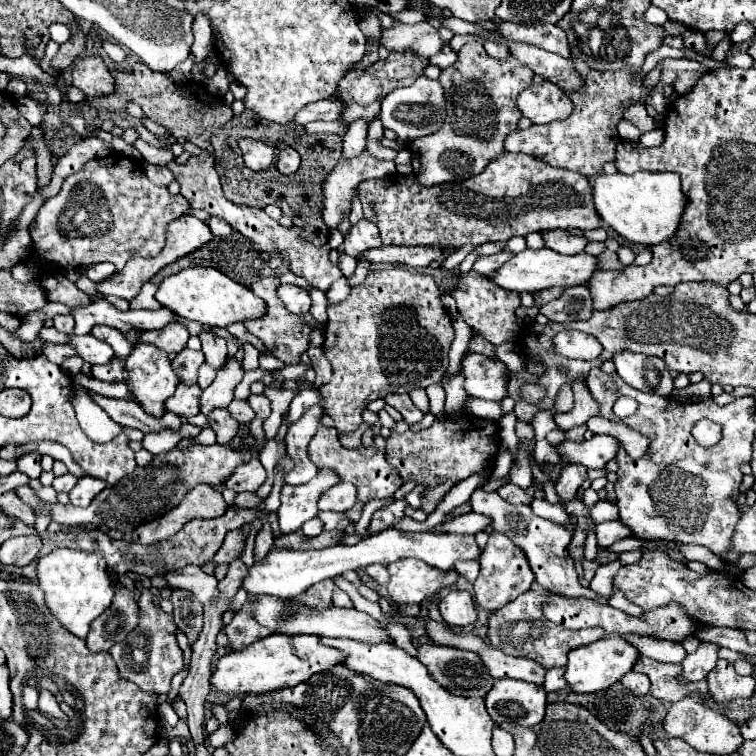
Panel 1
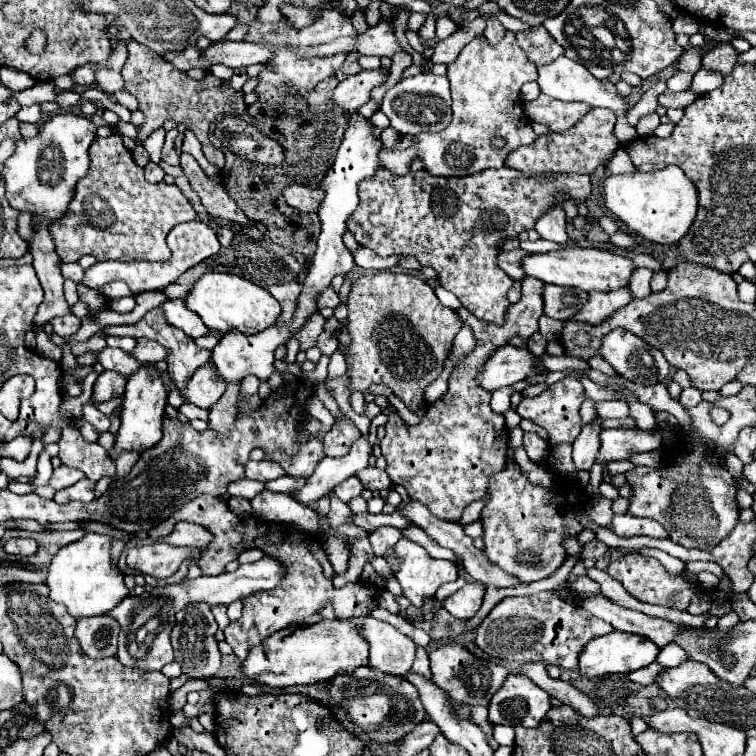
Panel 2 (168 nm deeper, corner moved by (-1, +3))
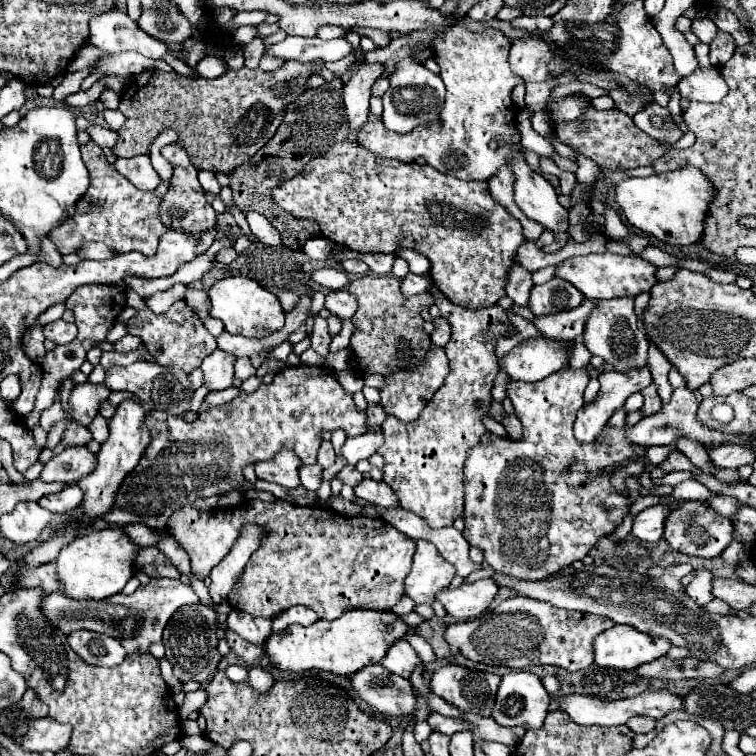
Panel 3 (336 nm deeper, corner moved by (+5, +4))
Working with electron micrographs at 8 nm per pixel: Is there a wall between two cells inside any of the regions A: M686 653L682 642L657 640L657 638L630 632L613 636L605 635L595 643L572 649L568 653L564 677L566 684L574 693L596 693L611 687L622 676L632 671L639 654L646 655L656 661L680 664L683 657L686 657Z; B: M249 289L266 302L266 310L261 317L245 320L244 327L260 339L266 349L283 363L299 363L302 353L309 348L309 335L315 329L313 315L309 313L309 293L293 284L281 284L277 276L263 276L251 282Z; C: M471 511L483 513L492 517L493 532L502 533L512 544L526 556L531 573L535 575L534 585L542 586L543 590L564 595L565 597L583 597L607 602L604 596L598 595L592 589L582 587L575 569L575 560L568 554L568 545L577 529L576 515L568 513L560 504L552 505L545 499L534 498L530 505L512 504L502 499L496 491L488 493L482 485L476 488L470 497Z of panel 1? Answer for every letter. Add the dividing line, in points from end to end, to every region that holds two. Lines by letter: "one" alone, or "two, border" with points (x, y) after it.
A: two, border (615, 635), (632, 644), (639, 653)
B: two, border (281, 284), (276, 288), (276, 293), (281, 303), (290, 312), (308, 312)
C: two, border (530, 505), (529, 507), (534, 513), (560, 523), (565, 523), (569, 516)

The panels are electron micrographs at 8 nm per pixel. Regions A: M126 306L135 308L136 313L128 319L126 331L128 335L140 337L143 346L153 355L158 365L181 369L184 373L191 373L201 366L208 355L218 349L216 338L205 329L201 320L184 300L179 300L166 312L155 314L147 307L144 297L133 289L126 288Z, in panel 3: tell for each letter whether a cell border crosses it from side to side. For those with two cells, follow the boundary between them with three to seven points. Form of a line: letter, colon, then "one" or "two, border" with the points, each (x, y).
A: one

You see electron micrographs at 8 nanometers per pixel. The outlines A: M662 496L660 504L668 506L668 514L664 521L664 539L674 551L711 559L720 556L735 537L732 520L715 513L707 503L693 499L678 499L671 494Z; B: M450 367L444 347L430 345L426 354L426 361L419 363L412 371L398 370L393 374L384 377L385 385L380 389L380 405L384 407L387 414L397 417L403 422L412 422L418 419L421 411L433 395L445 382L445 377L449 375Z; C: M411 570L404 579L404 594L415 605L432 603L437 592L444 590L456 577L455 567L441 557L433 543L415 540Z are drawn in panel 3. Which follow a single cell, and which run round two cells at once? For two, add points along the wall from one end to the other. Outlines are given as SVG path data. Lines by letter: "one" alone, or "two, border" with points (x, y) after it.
A: one
B: one
C: one

